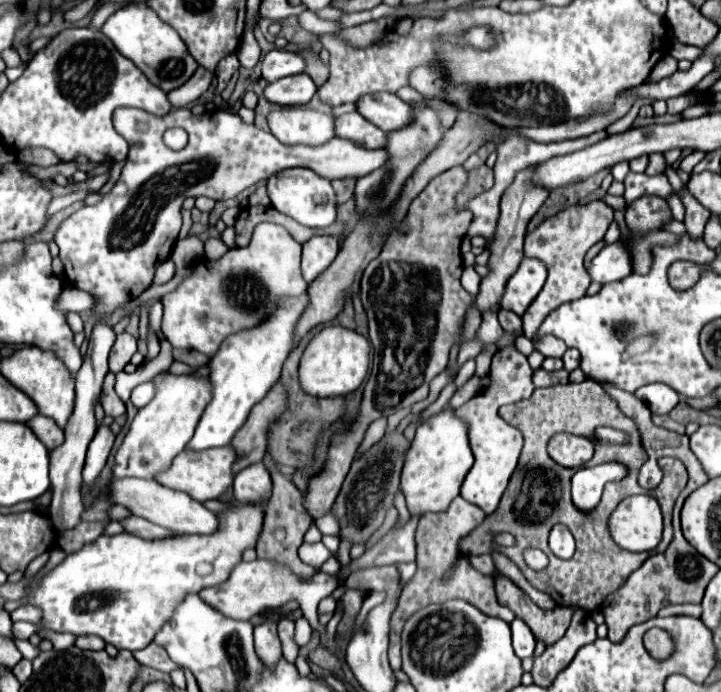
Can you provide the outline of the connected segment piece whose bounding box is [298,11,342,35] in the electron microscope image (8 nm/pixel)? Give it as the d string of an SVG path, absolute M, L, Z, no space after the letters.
M304 11L300 17L300 25L316 35L320 33L338 33L342 29L340 21L326 21L326 19L320 19L314 11Z

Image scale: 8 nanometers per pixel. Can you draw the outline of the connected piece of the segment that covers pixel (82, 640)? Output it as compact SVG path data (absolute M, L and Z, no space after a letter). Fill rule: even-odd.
M80 635L80 637L76 637L76 645L78 645L80 649L100 651L100 649L104 649L106 643L104 643L100 637L94 637L94 635Z

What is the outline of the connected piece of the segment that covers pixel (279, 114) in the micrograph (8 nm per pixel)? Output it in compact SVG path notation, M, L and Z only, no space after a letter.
M276 109L268 115L272 135L284 145L318 147L334 137L334 117L312 109Z

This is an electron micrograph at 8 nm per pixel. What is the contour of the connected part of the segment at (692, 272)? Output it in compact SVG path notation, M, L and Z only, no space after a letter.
M676 261L670 271L668 271L668 281L674 289L688 289L688 287L694 287L696 281L698 281L698 273L700 273L700 267L696 263L690 263L690 261Z

